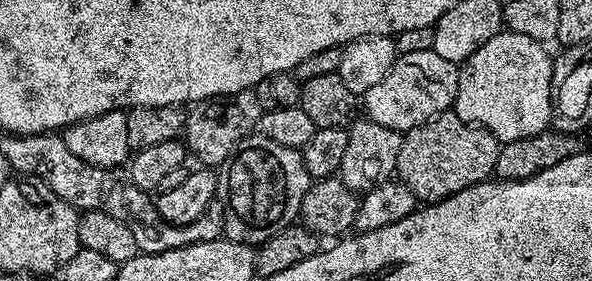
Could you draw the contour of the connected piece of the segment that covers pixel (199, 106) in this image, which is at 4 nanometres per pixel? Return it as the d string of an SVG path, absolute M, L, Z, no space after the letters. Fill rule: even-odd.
M246 89L231 93L227 97L216 97L209 101L196 101L186 110L187 128L185 144L188 154L195 157L200 166L218 167L245 140L259 128L259 120L264 113L261 102L254 91Z

